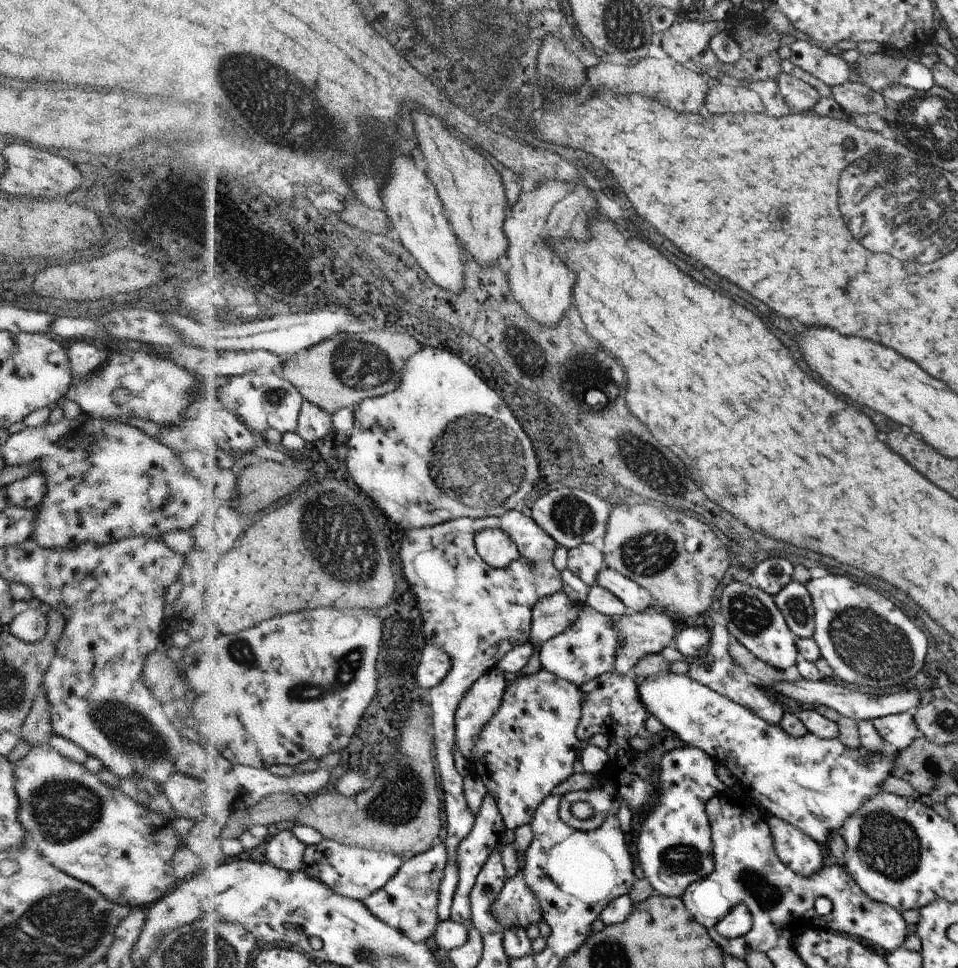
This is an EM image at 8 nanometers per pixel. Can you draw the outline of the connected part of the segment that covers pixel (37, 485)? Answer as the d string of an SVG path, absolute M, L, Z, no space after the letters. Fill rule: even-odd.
M32 473L9 484L3 491L6 500L15 507L32 509L46 496L46 479Z

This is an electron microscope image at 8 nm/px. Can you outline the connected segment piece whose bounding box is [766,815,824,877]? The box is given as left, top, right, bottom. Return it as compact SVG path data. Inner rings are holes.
M774 815L766 818L775 840L777 855L785 865L789 865L800 876L816 875L822 868L822 852L813 837L809 837L801 829Z

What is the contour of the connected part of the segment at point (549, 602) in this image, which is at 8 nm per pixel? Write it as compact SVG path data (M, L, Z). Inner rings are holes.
M557 592L540 600L534 606L529 642L541 646L547 640L564 632L576 621L579 608L580 605L571 601L565 592Z

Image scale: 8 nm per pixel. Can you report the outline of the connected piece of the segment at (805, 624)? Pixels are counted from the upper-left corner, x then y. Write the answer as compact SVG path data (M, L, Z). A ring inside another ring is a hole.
M794 581L776 597L777 607L796 637L810 638L815 629L813 600L805 584Z

